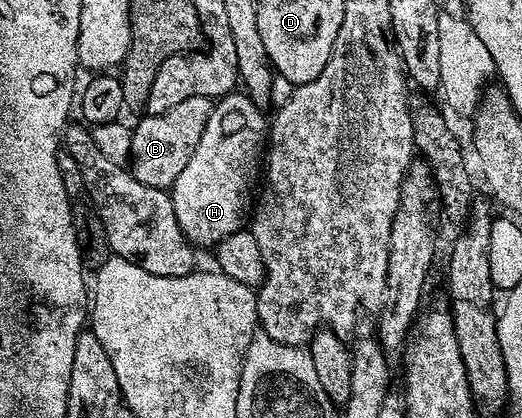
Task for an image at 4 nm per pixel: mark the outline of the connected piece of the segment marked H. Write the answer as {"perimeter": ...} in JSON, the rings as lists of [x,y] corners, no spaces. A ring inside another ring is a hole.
{"perimeter":[[[247,94],[223,95],[215,102],[208,117],[208,125],[204,125],[204,137],[200,137],[196,153],[188,157],[188,165],[184,165],[180,177],[176,177],[173,187],[169,188],[172,209],[176,209],[176,221],[180,221],[184,237],[195,248],[213,249],[220,241],[224,241],[224,237],[247,226],[252,215],[252,200],[256,195],[254,186],[260,183],[260,168],[264,163],[264,148],[268,143],[268,119],[262,115],[263,112]]]}

